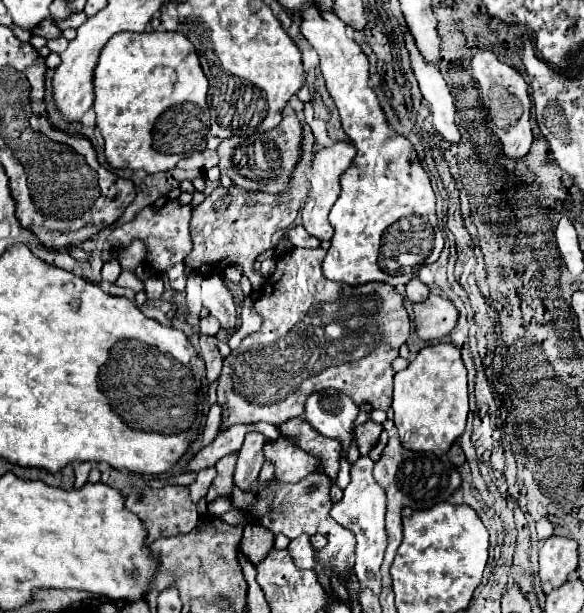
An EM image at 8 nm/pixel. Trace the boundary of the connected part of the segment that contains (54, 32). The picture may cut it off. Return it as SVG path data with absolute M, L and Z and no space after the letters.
M45 19L45 21L33 31L33 35L41 35L41 37L45 37L45 39L57 39L57 37L61 37L61 29L59 29L51 19Z

